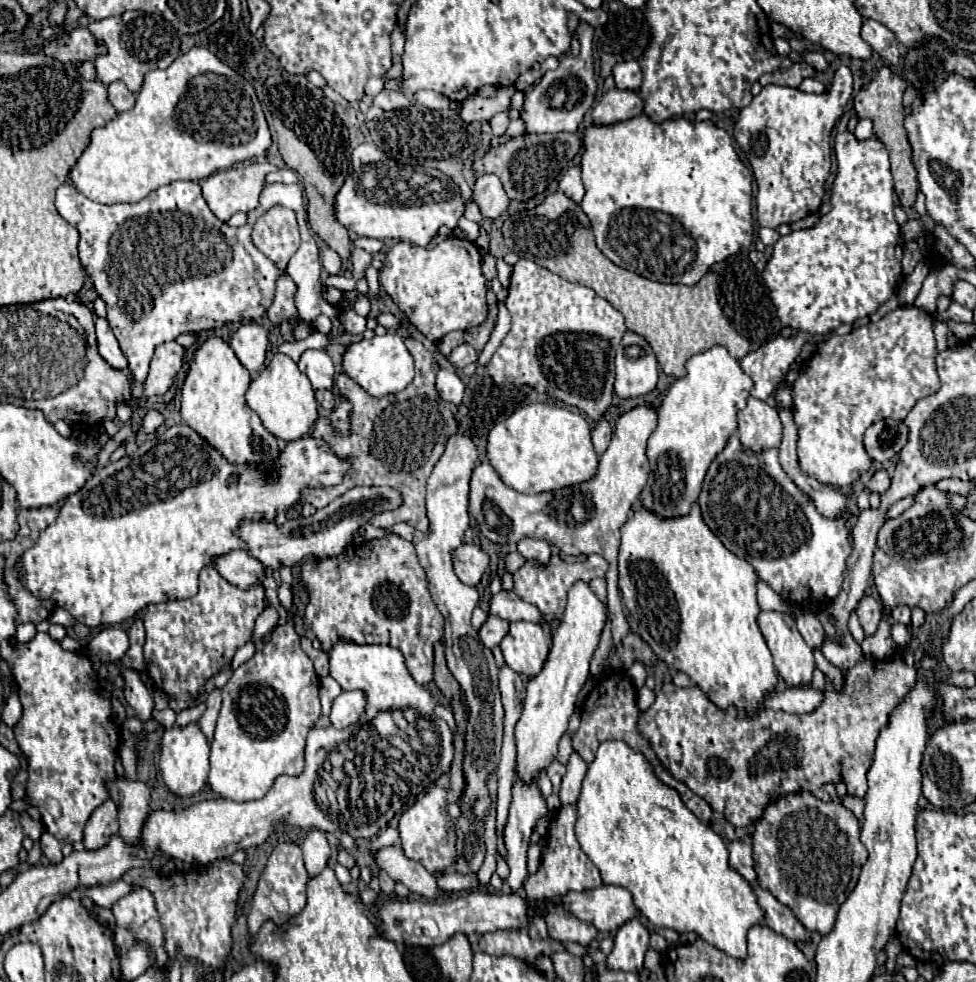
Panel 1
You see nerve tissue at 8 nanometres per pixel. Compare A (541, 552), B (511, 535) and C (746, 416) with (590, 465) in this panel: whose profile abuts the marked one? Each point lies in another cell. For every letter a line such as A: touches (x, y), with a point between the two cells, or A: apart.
A: apart
B: touches (513, 488)
C: apart

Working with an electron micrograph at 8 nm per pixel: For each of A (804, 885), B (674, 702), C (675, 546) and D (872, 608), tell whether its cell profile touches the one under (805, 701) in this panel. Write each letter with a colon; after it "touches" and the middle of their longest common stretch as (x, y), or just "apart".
A: apart
B: touches (795, 712)
C: touches (767, 695)
D: apart

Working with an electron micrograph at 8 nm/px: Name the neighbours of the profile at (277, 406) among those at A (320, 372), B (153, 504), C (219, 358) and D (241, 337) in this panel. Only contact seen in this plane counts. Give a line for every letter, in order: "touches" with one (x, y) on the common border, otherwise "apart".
A: touches (305, 376)
B: touches (297, 438)
C: touches (256, 412)
D: touches (262, 368)

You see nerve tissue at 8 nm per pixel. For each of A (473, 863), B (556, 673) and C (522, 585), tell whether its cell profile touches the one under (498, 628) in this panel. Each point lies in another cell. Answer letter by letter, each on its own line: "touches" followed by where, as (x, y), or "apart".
A: touches (482, 642)
B: apart
C: apart

